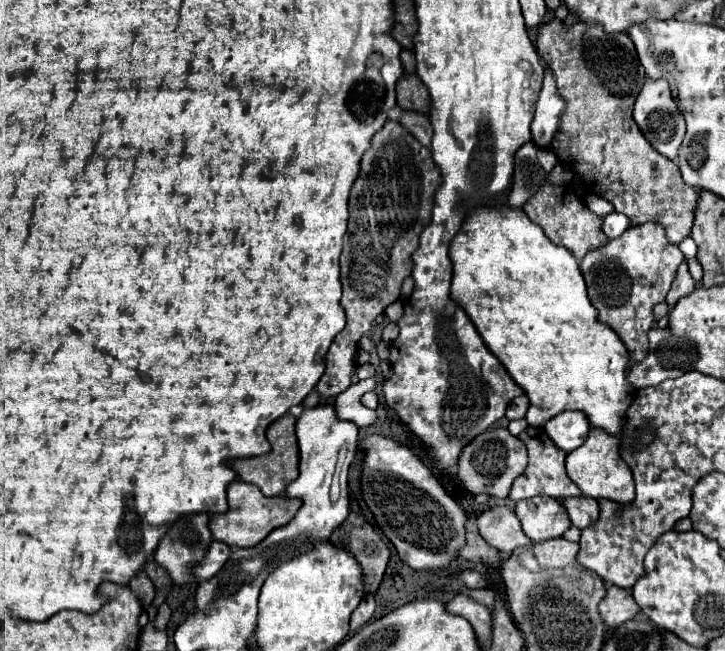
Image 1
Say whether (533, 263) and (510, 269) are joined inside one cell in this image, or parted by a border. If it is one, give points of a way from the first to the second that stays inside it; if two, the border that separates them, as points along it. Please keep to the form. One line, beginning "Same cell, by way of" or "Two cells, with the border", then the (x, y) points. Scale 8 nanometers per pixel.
Same cell, by way of (522, 266)

